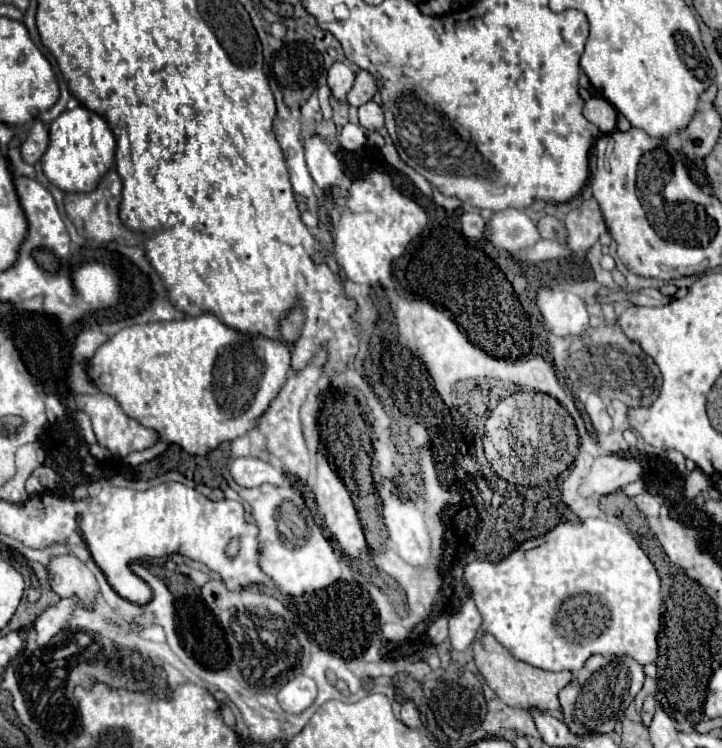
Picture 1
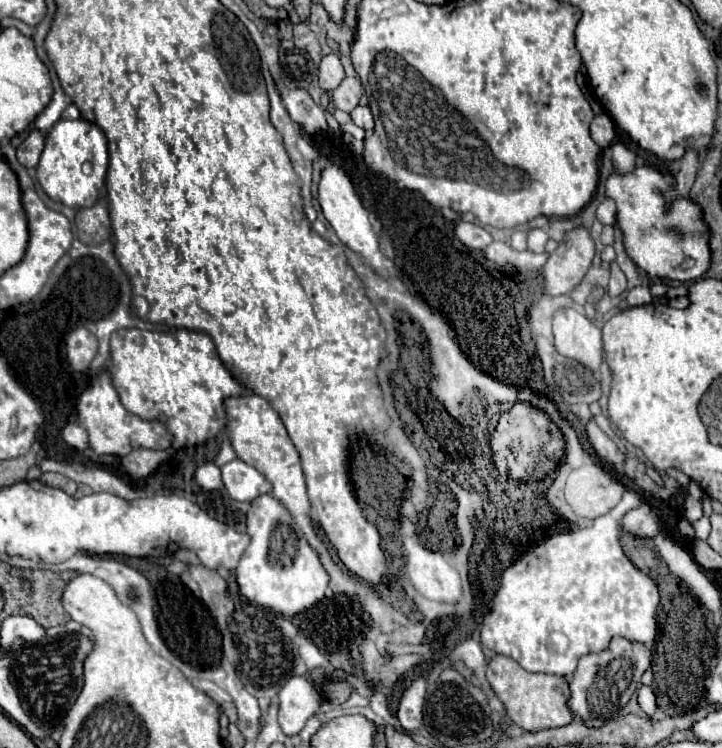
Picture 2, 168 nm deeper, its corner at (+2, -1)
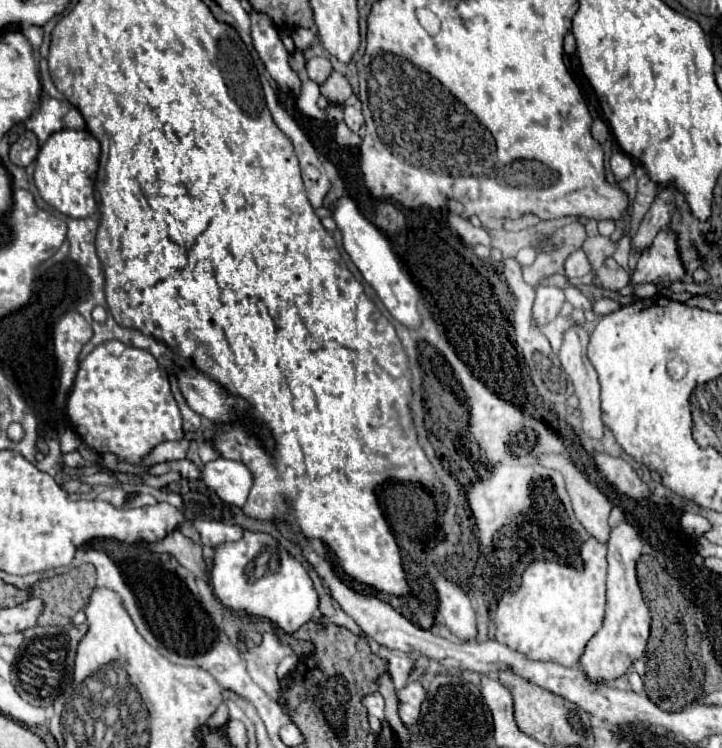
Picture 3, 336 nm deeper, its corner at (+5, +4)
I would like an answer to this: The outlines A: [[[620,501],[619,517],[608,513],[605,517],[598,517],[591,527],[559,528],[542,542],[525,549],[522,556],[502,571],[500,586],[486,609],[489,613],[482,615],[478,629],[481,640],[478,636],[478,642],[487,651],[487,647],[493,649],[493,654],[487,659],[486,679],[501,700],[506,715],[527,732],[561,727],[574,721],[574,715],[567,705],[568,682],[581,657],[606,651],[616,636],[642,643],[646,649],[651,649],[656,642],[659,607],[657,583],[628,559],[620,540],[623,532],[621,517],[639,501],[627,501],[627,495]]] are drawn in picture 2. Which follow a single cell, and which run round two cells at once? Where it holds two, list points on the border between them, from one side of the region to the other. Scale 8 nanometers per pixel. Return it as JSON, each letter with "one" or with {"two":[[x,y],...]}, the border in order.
{"A":{"two":[[493,654],[504,654],[514,659],[526,670],[560,674],[568,679]]}}

